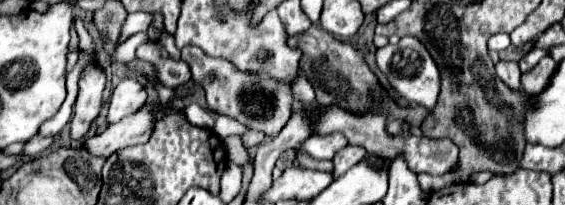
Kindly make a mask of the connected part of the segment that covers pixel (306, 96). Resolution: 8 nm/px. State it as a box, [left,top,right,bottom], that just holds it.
[293,75,315,103]

